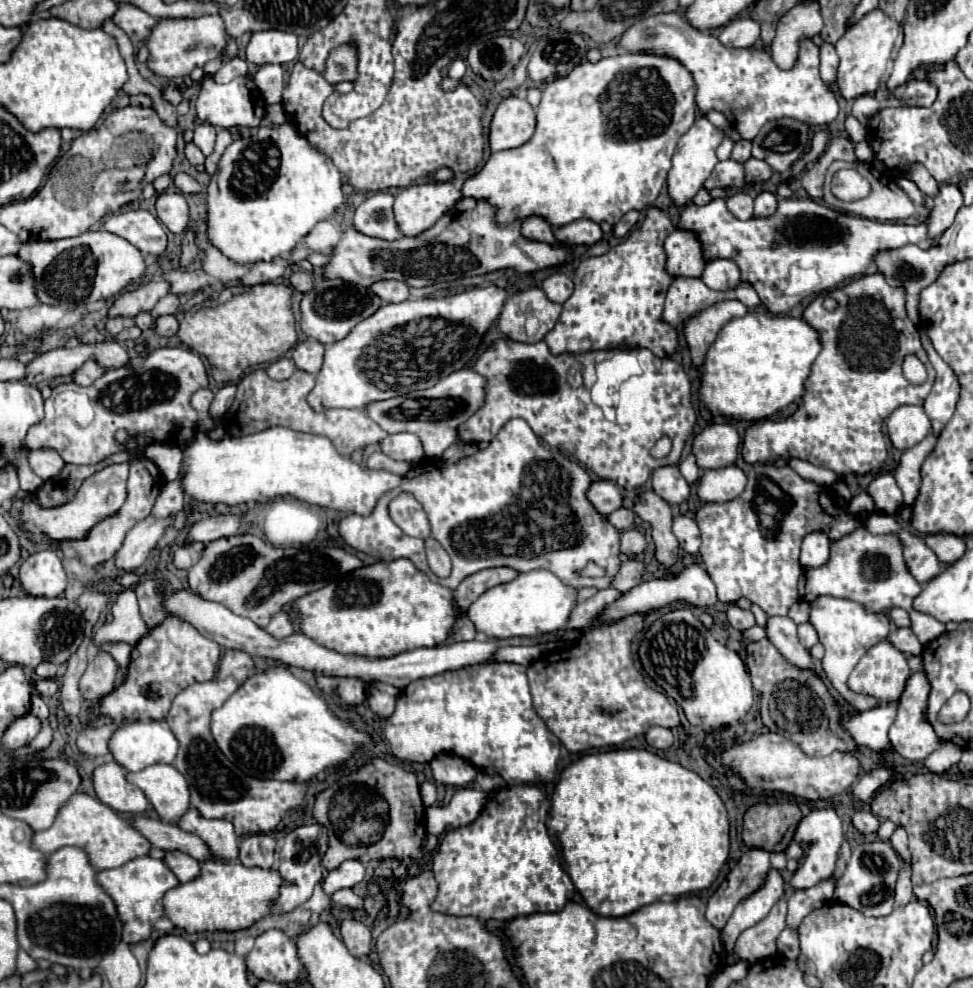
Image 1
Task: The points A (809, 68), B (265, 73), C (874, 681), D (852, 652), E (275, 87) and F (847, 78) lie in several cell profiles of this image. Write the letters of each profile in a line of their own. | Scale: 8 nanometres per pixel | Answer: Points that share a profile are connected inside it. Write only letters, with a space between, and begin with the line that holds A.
A
B E
C
D
F

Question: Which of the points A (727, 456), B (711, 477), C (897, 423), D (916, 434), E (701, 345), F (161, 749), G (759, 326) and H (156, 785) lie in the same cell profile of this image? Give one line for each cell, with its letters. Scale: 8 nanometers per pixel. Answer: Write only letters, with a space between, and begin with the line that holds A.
A
B
C D
E
F
G
H

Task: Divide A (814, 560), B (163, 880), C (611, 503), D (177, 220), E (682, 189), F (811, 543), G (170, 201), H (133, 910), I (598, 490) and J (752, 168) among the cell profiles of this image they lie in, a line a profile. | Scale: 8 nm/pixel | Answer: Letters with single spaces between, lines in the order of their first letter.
A F
B H
C I
D G
E
J

